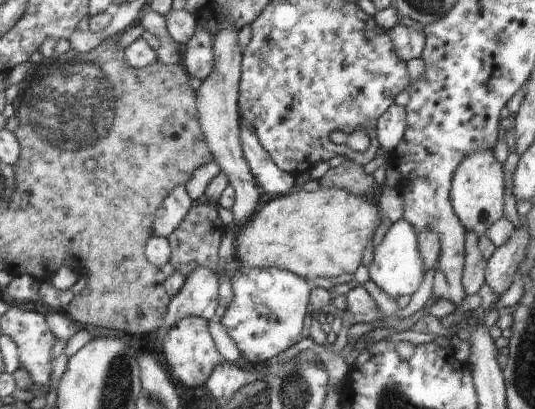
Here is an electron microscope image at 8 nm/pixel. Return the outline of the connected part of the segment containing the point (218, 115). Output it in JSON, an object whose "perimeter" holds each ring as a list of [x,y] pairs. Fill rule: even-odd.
{"perimeter":[[[229,20],[219,22],[219,30],[213,38],[214,67],[210,75],[202,80],[197,92],[197,108],[199,122],[213,155],[214,161],[226,174],[229,184],[235,189],[235,200],[231,207],[233,222],[236,225],[246,225],[256,213],[258,201],[262,194],[261,187],[255,182],[248,162],[244,159],[239,138],[240,121],[237,99],[239,96],[239,79],[241,76],[241,59],[243,49],[238,45],[238,30],[234,30]]]}

